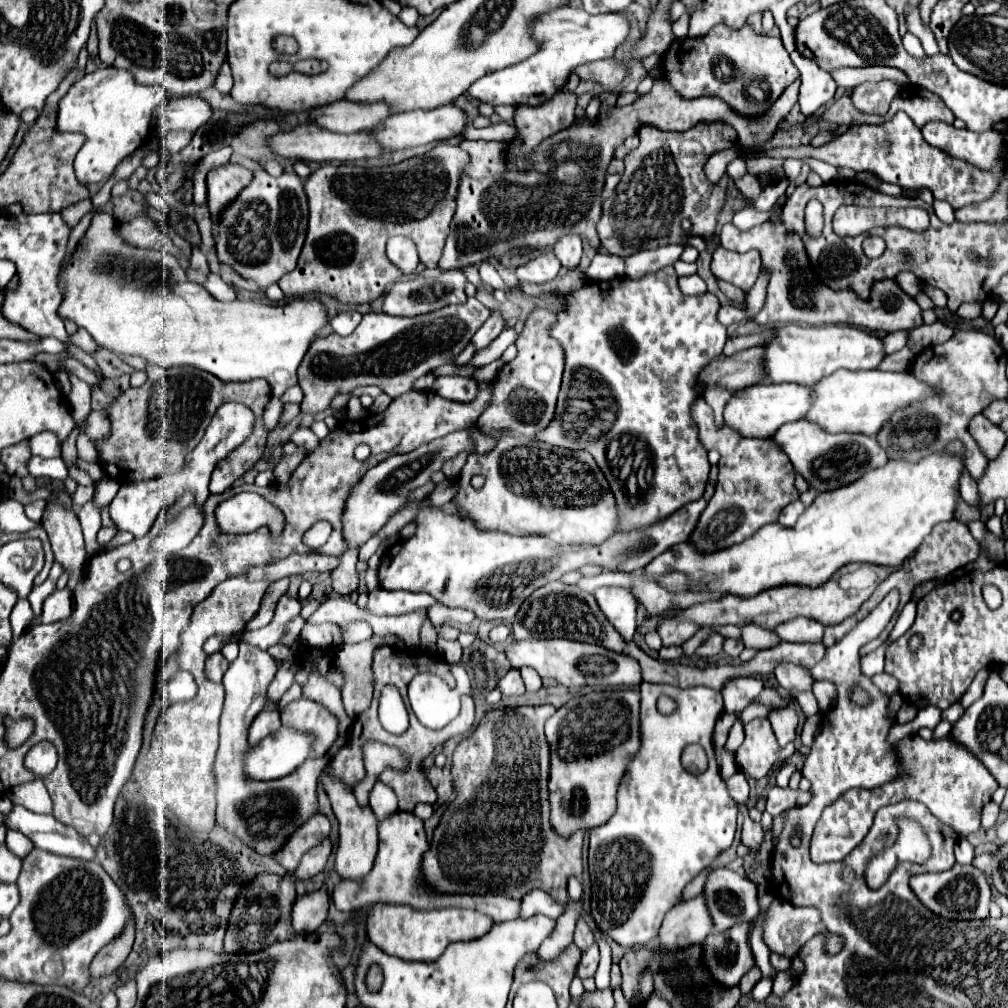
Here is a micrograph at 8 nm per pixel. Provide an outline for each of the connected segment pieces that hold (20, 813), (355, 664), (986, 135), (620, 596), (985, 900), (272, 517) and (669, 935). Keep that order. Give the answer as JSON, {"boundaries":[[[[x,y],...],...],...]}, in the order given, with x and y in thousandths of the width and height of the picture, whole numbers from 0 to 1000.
{"boundaries":[[[[14,800],[14,804],[4,810],[4,817],[26,827],[40,843],[67,851],[95,853],[95,841],[91,841],[73,821],[60,817],[54,810],[34,808],[22,800]]],[[[384,630],[383,633],[371,631],[371,635],[363,635],[357,639],[339,639],[333,643],[333,659],[337,659],[337,667],[341,667],[341,683],[339,683],[339,694],[343,708],[347,712],[353,712],[361,704],[365,704],[365,698],[369,696],[369,647],[375,640],[392,641],[396,636],[391,630]]],[[[921,121],[915,127],[915,133],[921,143],[938,149],[942,155],[960,159],[992,175],[996,147],[996,135],[992,131],[964,131],[960,127],[950,129],[937,121]]],[[[605,581],[605,583],[595,583],[589,587],[591,597],[595,599],[595,605],[599,611],[603,611],[605,619],[619,631],[619,635],[627,635],[631,627],[631,593],[627,591],[625,585]]],[[[946,857],[942,863],[929,865],[929,867],[911,867],[903,873],[903,879],[907,887],[913,891],[913,895],[923,901],[927,907],[933,907],[937,911],[944,913],[968,913],[968,911],[980,911],[980,897],[982,897],[982,877],[978,869],[968,863],[964,857],[954,859]]],[[[239,488],[226,494],[214,504],[214,516],[222,530],[246,530],[258,522],[266,522],[271,535],[275,536],[282,524],[282,511],[256,490]]],[[[690,889],[681,895],[673,895],[659,911],[657,921],[653,925],[653,940],[651,944],[661,944],[667,940],[667,944],[675,940],[683,940],[687,937],[694,937],[706,921],[706,911],[702,907],[698,889]]]]}

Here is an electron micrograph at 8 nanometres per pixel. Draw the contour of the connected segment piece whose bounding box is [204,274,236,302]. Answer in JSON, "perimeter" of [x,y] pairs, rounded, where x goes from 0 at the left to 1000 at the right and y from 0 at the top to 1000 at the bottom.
{"perimeter":[[[208,272],[202,280],[202,286],[214,296],[214,298],[234,298],[234,290],[222,282],[222,278],[216,272]]]}

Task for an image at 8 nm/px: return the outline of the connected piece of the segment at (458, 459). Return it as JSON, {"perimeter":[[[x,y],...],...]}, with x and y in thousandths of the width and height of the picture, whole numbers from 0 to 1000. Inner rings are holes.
{"perimeter":[[[456,448],[454,452],[450,452],[450,454],[446,454],[444,458],[440,458],[440,462],[438,462],[440,470],[442,470],[444,474],[454,472],[456,464],[458,464],[458,462],[460,462],[460,458],[462,458],[462,452],[464,452],[464,448]]]}

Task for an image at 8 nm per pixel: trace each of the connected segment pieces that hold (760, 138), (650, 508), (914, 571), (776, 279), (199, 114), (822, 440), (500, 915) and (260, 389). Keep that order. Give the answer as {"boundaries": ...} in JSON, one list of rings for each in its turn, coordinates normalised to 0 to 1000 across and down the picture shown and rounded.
{"boundaries":[[[[655,79],[649,81],[647,89],[633,97],[629,103],[625,105],[609,105],[603,107],[601,111],[595,111],[595,115],[591,115],[591,119],[583,119],[583,117],[571,117],[571,121],[562,127],[552,131],[550,135],[546,135],[544,139],[540,139],[540,143],[536,143],[530,151],[528,151],[528,159],[530,165],[524,171],[514,171],[512,167],[504,167],[502,161],[498,159],[498,141],[482,141],[482,139],[458,139],[456,145],[466,153],[466,163],[462,165],[458,179],[456,179],[456,187],[454,187],[454,206],[452,212],[448,216],[446,222],[446,232],[437,256],[435,266],[437,268],[448,268],[448,266],[458,266],[458,264],[468,264],[468,262],[476,262],[482,256],[490,256],[496,250],[500,252],[502,248],[508,248],[512,244],[528,244],[528,246],[542,246],[552,242],[552,238],[556,238],[556,234],[560,232],[573,232],[577,236],[583,238],[583,242],[593,250],[595,248],[595,238],[591,232],[591,220],[595,216],[597,210],[597,187],[599,187],[599,177],[601,177],[601,167],[605,163],[605,159],[609,157],[609,149],[621,139],[621,135],[627,135],[633,131],[633,127],[637,123],[647,123],[653,125],[655,129],[683,129],[688,123],[696,121],[696,119],[718,119],[722,123],[726,123],[732,131],[732,137],[738,145],[742,147],[752,147],[758,145],[774,127],[774,119],[780,119],[780,115],[784,113],[786,105],[792,101],[792,87],[794,87],[794,79],[790,79],[788,83],[784,83],[778,93],[768,101],[768,105],[754,117],[736,117],[730,111],[724,109],[722,103],[718,103],[714,97],[706,97],[706,95],[698,95],[698,97],[675,97],[663,83],[655,83]]],[[[663,264],[655,270],[637,274],[635,278],[607,276],[605,280],[587,280],[577,288],[560,294],[560,306],[550,310],[552,323],[548,333],[562,347],[562,367],[552,401],[548,421],[534,437],[565,444],[583,446],[611,492],[615,508],[615,524],[611,528],[627,528],[627,524],[643,524],[651,516],[661,516],[679,500],[696,494],[704,459],[700,444],[692,437],[685,403],[692,393],[692,369],[716,351],[720,339],[720,323],[710,317],[714,300],[708,292],[681,294],[673,286],[673,274]]],[[[940,516],[937,520],[931,520],[925,526],[925,530],[921,532],[921,536],[917,536],[917,540],[909,546],[909,550],[903,556],[899,556],[893,565],[885,567],[867,585],[867,589],[861,593],[861,603],[869,601],[875,595],[875,591],[879,589],[877,585],[887,585],[889,583],[893,587],[893,599],[891,599],[891,605],[893,605],[903,595],[905,585],[907,585],[909,579],[913,579],[917,575],[925,575],[925,573],[933,573],[935,575],[935,573],[942,571],[946,565],[950,565],[950,563],[966,558],[970,554],[970,550],[972,550],[972,542],[970,542],[970,538],[966,538],[966,534],[964,534],[964,530],[962,530],[962,526],[960,526],[958,520],[952,520],[948,516]]],[[[758,220],[746,228],[732,228],[728,222],[718,222],[714,228],[714,238],[720,248],[740,250],[744,246],[754,248],[756,252],[756,264],[764,266],[764,282],[762,282],[762,294],[760,302],[750,312],[750,319],[756,323],[772,323],[772,321],[804,321],[804,323],[819,323],[819,321],[847,321],[857,323],[861,327],[871,329],[889,329],[889,327],[901,327],[915,321],[915,308],[903,296],[897,292],[887,278],[875,278],[865,284],[863,300],[851,296],[847,290],[833,288],[827,290],[823,286],[817,286],[808,270],[804,268],[802,254],[798,248],[798,242],[792,234],[780,232],[780,226],[776,220]]],[[[183,95],[183,97],[167,97],[163,103],[159,103],[153,109],[151,125],[153,121],[163,121],[165,129],[157,129],[159,135],[163,135],[169,129],[187,129],[194,131],[198,125],[202,125],[210,117],[212,109],[210,105],[198,97],[198,95]]],[[[790,417],[774,423],[772,429],[766,433],[766,437],[784,454],[788,466],[796,470],[796,474],[810,488],[823,488],[837,480],[845,480],[845,476],[851,476],[857,468],[865,464],[875,464],[881,458],[879,448],[871,442],[867,433],[821,431],[802,417]]],[[[391,806],[375,817],[377,823],[377,837],[375,847],[371,853],[371,861],[361,871],[361,875],[351,873],[337,873],[329,885],[329,893],[335,903],[347,905],[357,903],[363,897],[385,895],[385,897],[405,897],[413,903],[429,903],[429,901],[468,901],[474,905],[482,905],[488,909],[490,915],[510,913],[516,905],[516,893],[506,893],[496,887],[480,887],[480,889],[464,889],[464,887],[440,887],[433,889],[433,885],[425,885],[421,881],[421,867],[419,867],[419,849],[425,845],[427,837],[423,831],[421,815],[411,810],[409,806]]],[[[147,361],[145,381],[141,385],[127,385],[103,405],[109,417],[109,431],[103,437],[93,438],[99,462],[103,464],[103,470],[107,474],[119,480],[179,468],[179,464],[183,464],[187,448],[190,448],[190,444],[194,444],[194,440],[200,437],[218,401],[238,399],[252,409],[254,423],[250,423],[250,433],[246,433],[244,440],[238,440],[234,448],[228,448],[222,456],[218,456],[218,460],[214,460],[207,487],[218,490],[258,456],[266,433],[260,423],[260,409],[268,393],[268,381],[258,375],[246,379],[220,379],[196,365],[185,363],[163,367],[155,361]]]]}

